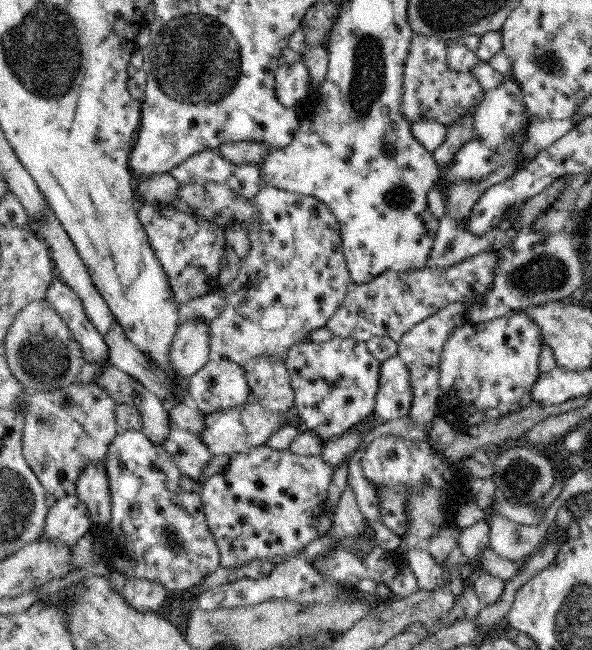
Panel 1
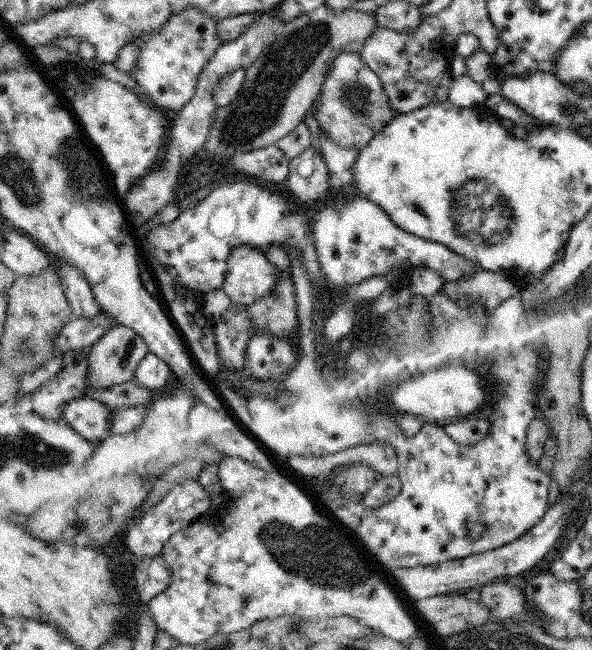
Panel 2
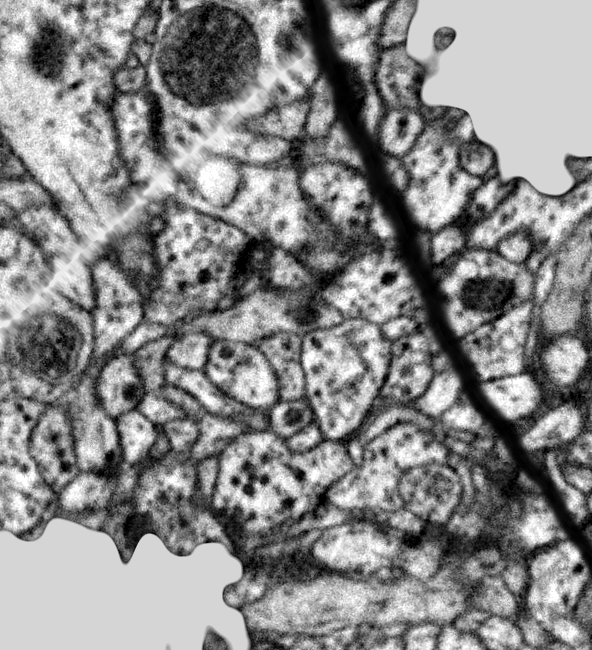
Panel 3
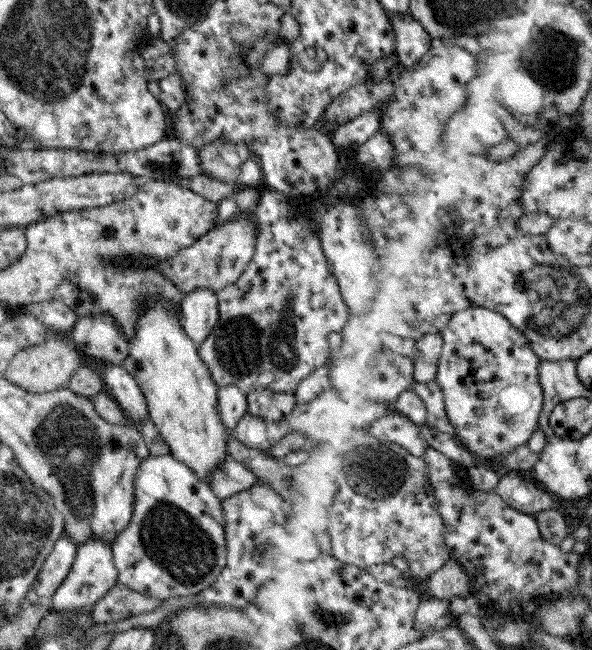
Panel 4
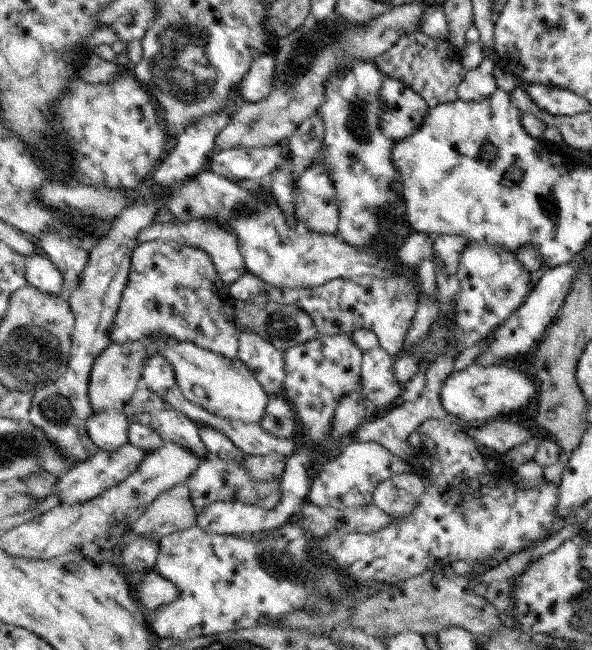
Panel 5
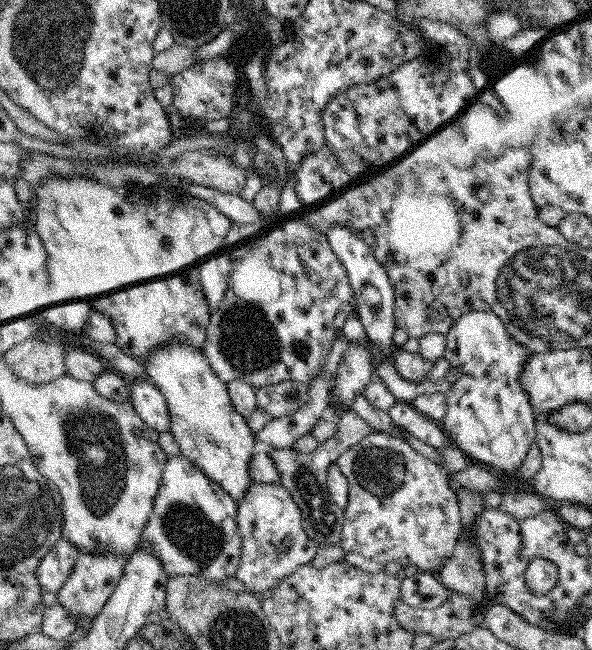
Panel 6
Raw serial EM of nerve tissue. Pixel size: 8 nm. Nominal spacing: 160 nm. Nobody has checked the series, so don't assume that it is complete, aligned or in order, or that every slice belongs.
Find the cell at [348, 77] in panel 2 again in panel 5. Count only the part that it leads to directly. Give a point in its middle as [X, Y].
[404, 110]

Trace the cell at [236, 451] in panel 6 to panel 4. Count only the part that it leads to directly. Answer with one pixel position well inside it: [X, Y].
[183, 400]

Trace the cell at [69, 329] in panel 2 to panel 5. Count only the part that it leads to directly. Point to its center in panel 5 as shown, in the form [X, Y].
[174, 290]

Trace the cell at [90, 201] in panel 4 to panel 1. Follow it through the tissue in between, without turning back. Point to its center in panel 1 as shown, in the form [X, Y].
[214, 55]

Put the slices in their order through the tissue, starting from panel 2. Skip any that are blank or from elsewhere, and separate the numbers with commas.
2, 5, 3, 1, 4, 6

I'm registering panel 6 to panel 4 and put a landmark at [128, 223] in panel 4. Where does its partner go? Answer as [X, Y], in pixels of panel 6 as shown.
[131, 230]

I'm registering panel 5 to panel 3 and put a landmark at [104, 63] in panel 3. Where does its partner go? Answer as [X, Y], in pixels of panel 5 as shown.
[94, 65]

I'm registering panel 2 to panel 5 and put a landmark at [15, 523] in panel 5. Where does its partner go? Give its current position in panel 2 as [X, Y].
[26, 516]

